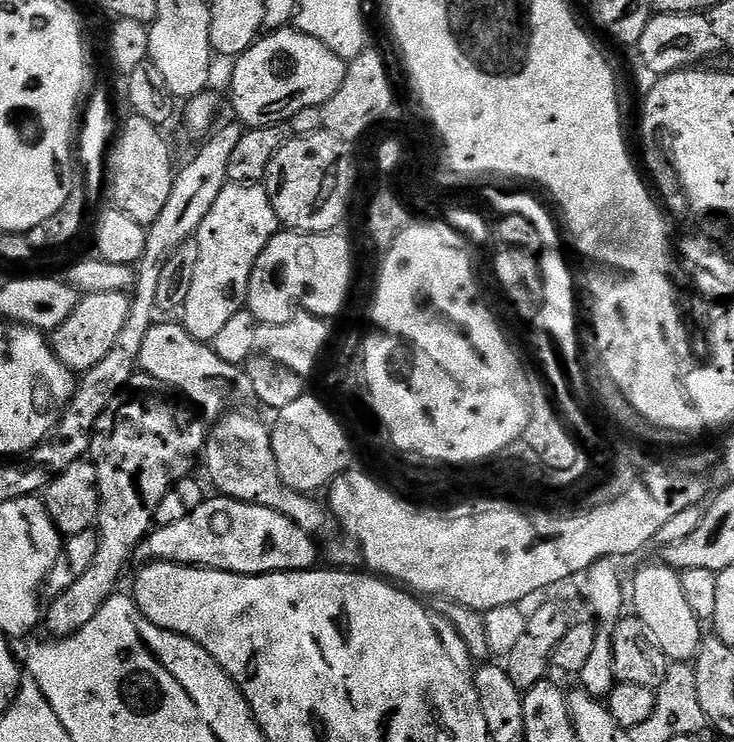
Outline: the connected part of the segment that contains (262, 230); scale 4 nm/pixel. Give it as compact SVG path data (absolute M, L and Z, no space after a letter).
M260 184L224 185L222 194L210 206L210 214L202 218L202 226L194 237L198 246L198 262L194 266L194 282L190 282L190 294L186 294L186 302L182 309L182 323L184 328L195 340L210 342L218 338L222 326L234 318L248 303L248 283L250 274L254 270L254 262L258 262L258 254L266 250L266 246L281 231L282 225L268 197L268 189Z

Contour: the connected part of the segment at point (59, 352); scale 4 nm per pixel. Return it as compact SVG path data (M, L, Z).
M123 292L84 296L74 314L50 333L52 352L73 374L83 374L98 366L119 342L119 335L131 314L132 301Z

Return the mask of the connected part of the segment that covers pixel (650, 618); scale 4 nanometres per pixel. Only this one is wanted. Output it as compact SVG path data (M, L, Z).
M663 562L648 564L632 580L630 586L630 604L634 607L634 615L642 622L646 622L646 630L654 634L654 642L662 646L662 654L666 654L672 662L692 662L696 659L696 652L700 648L702 639L702 622L690 610L686 603L686 594L682 594L680 573L668 567Z

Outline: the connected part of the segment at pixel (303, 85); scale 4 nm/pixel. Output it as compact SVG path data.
M289 26L273 31L271 34L261 35L256 43L248 47L248 49L235 57L232 68L232 108L236 111L235 119L239 121L245 129L249 128L270 128L273 126L283 125L285 122L290 122L302 110L307 108L320 108L327 102L335 92L342 86L344 75L348 73L348 64L334 50L330 50L318 38L307 36L305 32L297 30L295 27Z

